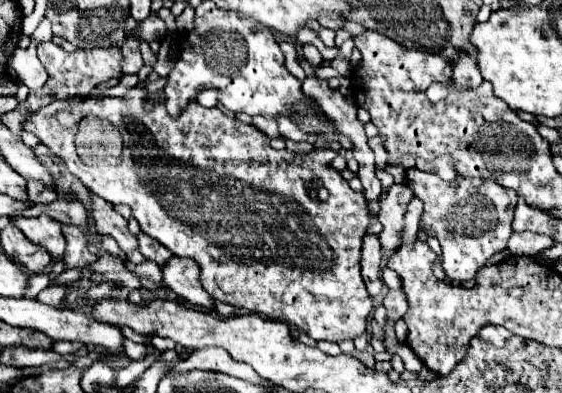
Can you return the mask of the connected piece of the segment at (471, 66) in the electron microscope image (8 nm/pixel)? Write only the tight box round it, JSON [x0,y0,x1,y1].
[453,53,483,89]

